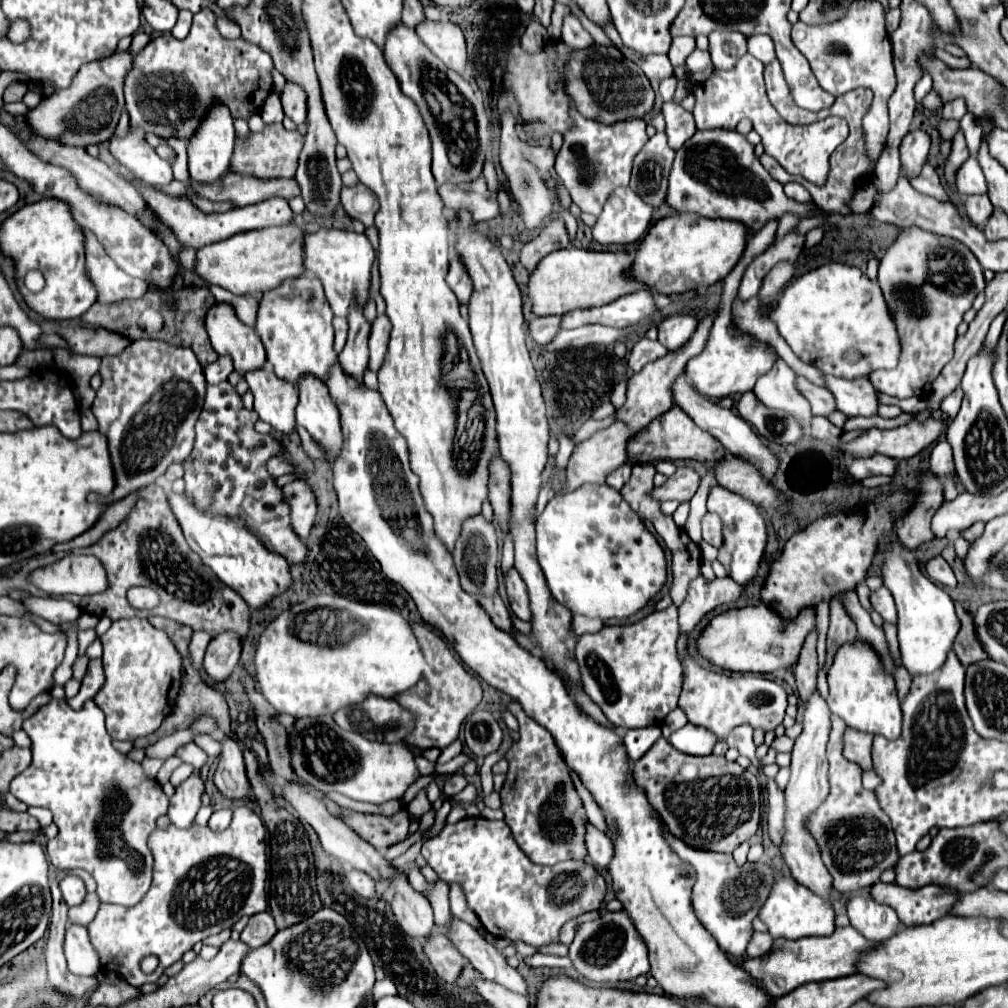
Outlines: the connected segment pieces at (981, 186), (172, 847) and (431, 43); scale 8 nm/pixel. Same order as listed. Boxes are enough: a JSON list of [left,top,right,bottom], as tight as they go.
[[957,156,989,198],[87,806,267,986],[417,20,467,74]]

